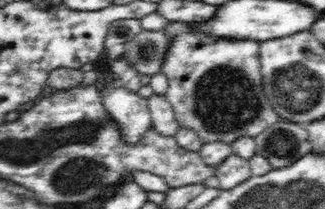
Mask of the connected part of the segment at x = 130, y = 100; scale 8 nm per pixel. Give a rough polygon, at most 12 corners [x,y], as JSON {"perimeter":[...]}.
{"perimeter":[[116,80],[103,105],[125,144],[152,126],[147,99]]}

